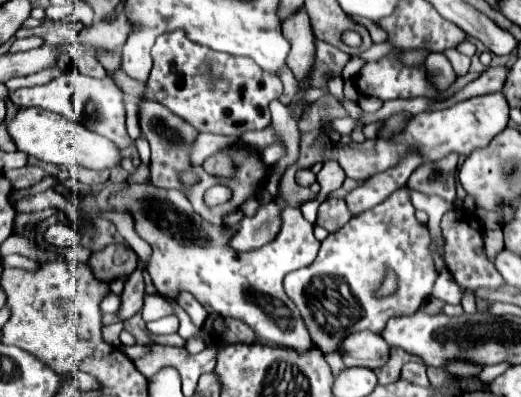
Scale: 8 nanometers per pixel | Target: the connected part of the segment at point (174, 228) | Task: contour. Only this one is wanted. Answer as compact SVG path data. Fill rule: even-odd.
M152 183L126 185L116 189L108 197L108 203L112 205L112 211L128 213L134 219L134 231L152 247L152 255L146 263L146 271L152 277L162 297L176 299L182 291L188 291L202 305L208 305L214 313L246 323L262 343L294 349L298 353L306 353L314 347L312 339L308 337L308 331L304 329L304 321L300 321L300 313L296 313L296 305L288 299L288 295L282 289L284 275L288 271L310 265L316 259L316 253L320 249L320 241L314 237L314 225L304 219L300 207L290 207L290 205L284 207L282 229L272 243L256 251L240 253L230 247L232 233L224 225L214 225L206 221L200 213L196 213L180 189L160 189L160 187L154 187Z

